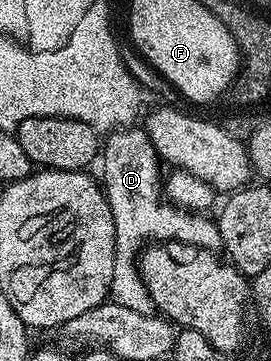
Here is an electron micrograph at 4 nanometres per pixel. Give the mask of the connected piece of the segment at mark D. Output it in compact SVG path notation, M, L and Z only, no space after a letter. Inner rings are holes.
M117 129L102 143L102 163L104 159L104 195L110 205L116 230L116 252L114 253L114 277L110 277L108 290L111 302L126 305L134 313L153 314L152 298L147 285L142 281L138 260L141 251L153 241L168 241L179 236L185 243L209 249L217 246L220 229L200 213L181 213L162 194L162 160L147 131L143 129Z

